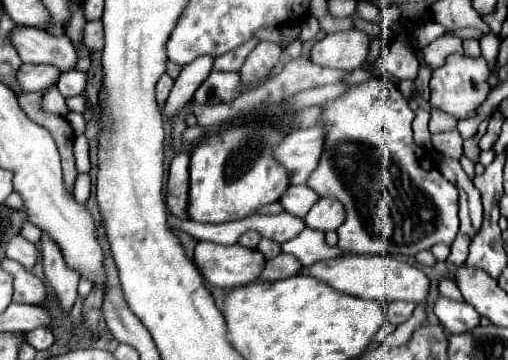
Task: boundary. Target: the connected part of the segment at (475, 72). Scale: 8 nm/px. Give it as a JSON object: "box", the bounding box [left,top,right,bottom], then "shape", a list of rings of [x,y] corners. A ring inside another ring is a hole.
{"box":[430,55,490,121],"shape":[[[450,55],[446,63],[438,69],[432,71],[432,81],[430,81],[430,105],[432,109],[440,109],[448,115],[452,115],[456,121],[474,117],[478,107],[488,99],[490,85],[488,85],[488,67],[482,57],[472,59],[468,55]]]}

